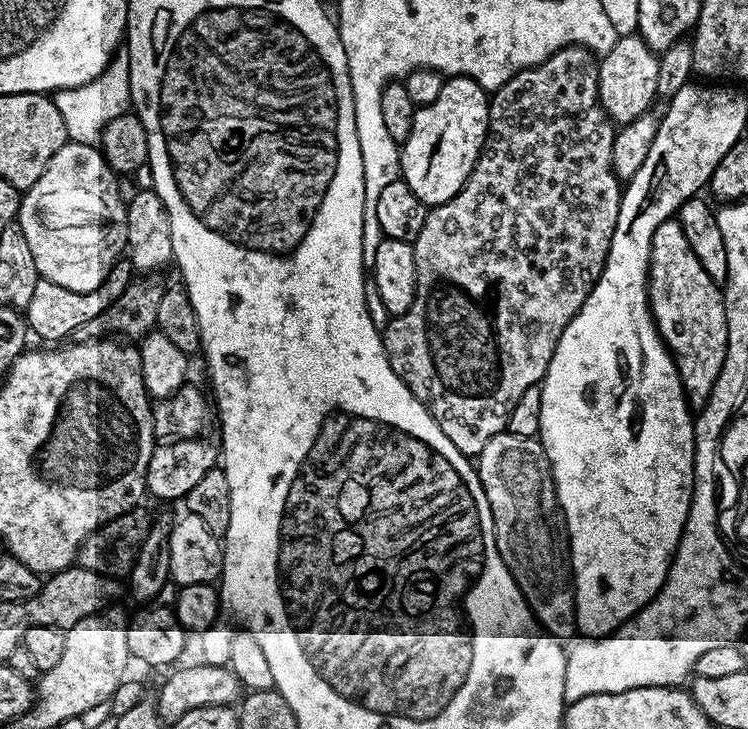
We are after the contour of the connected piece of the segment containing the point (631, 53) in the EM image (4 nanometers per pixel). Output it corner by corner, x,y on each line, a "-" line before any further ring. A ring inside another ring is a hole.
638,34
631,36
621,36
617,39
614,50
610,50
606,55
599,57
598,67
600,70
600,104
604,107
604,112
613,125
623,126
634,122
642,114
646,114
653,107
652,103
657,103
658,97
658,66
660,57
653,52
650,46

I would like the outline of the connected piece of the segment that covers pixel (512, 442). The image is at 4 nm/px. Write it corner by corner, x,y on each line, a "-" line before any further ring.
505,430
486,442
478,457
478,471
486,502
490,502
494,538
502,562
506,562
541,628
561,642
571,641
578,632
576,586
568,550
568,528
560,512
546,450
535,436
519,436

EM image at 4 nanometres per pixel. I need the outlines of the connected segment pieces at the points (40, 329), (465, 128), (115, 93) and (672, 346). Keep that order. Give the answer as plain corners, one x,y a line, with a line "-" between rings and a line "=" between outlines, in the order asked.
126,258
117,260
116,265
106,274
102,286
89,292
66,290
66,286
58,286
43,278
37,279
34,294
30,298
30,306
26,309
26,323
31,335
41,336
42,339
48,340
44,342
60,342
71,337
78,330
78,326
90,322
90,318
98,318
102,310
109,308
114,298
118,298
118,294
122,294
122,290
126,290
126,286
132,283
133,279
133,266
=
469,76
445,79
442,94
425,108
417,108
410,138
400,148
402,179
423,204
435,206
453,200
470,178
484,137
488,134
489,93
=
120,50
104,68
104,73
77,88
61,88
54,99
58,110
66,122
68,139
72,142
94,142
99,139
104,127
114,118
129,111
130,101
130,66
127,51
=
679,219
662,222
654,230
648,263
648,308
660,339
671,352
676,368
684,383
684,394
693,409
700,409
710,398
718,370
726,358
728,345
728,323
724,309
724,293
721,285
716,284
702,270
686,234
682,234

